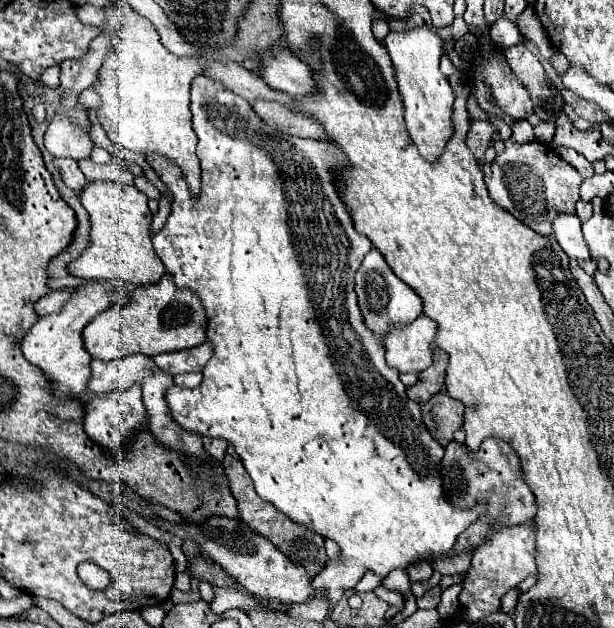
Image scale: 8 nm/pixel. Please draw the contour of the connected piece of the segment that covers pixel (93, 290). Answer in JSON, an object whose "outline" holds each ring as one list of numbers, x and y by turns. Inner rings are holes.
{"outline":[[89,282,85,288,81,288,77,294,73,294,73,298,69,298,69,302,63,306,63,310,59,314,39,318,29,328,29,332,23,336,23,340,21,340,23,356,27,358,27,362,41,368,41,372,45,374,45,378,51,386,51,394,55,398,81,400,85,396,89,376,91,376,91,368,89,368,91,356,83,348,81,332,93,316,97,316,99,312,103,312,109,306,115,306,117,302,125,304,127,300,129,300,129,292,125,288,115,288,109,282,107,284]]}

